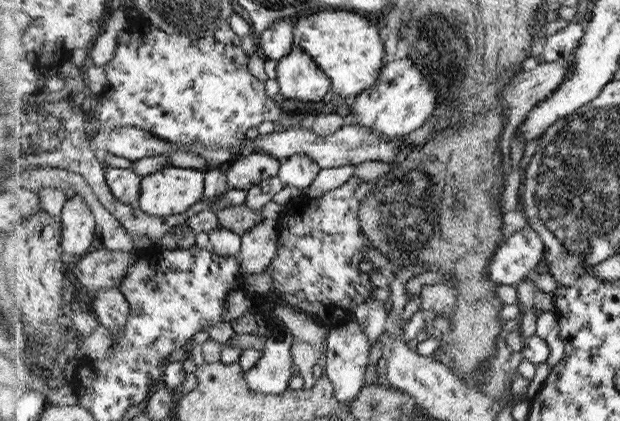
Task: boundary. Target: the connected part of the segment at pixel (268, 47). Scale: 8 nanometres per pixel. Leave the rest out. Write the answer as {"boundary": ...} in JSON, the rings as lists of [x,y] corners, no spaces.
{"boundary":[[[280,19],[260,34],[260,48],[269,60],[279,61],[288,56],[292,48],[292,24],[289,19]]]}

